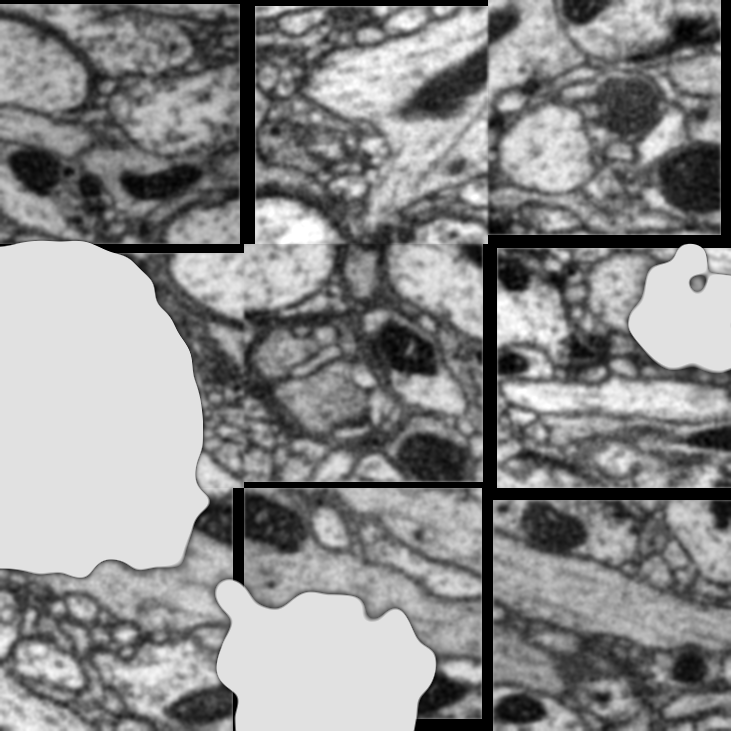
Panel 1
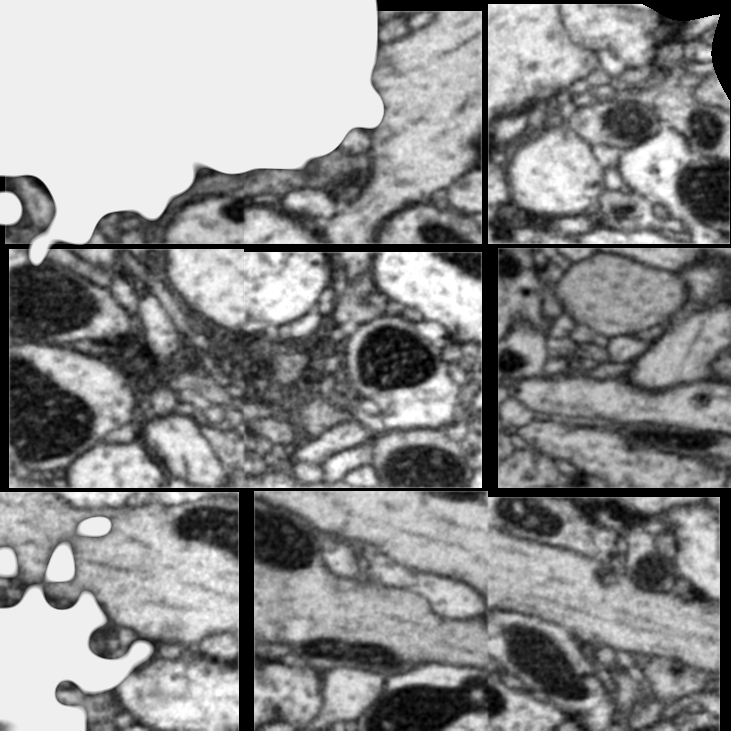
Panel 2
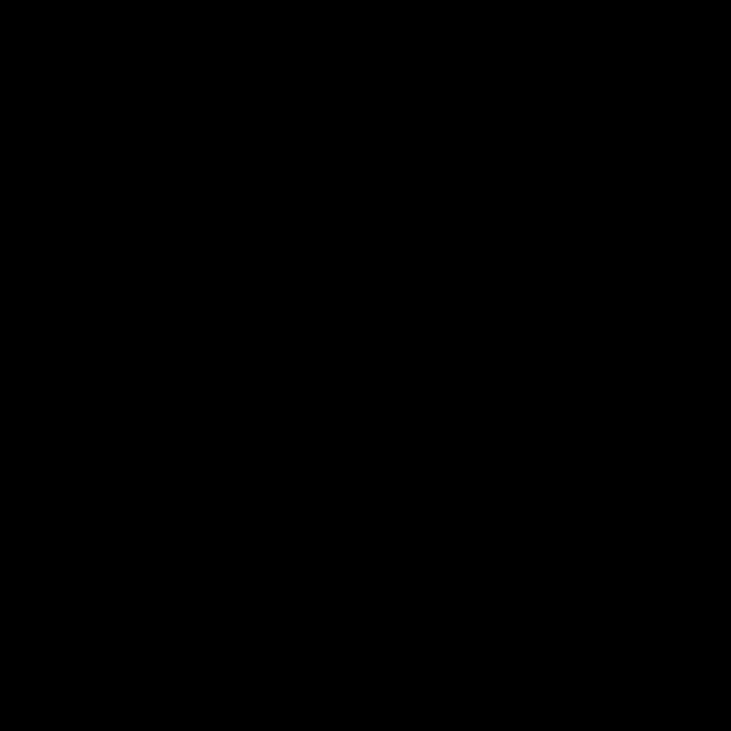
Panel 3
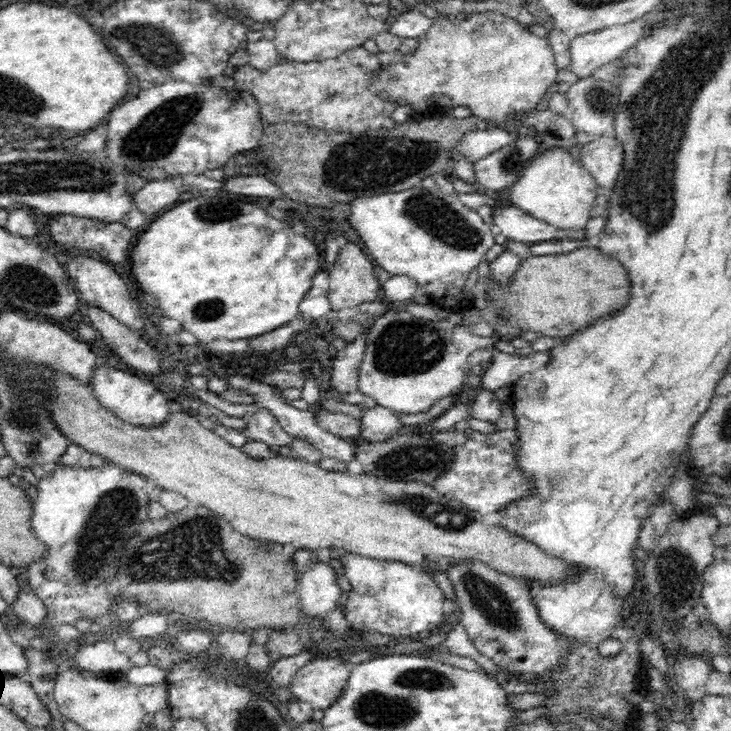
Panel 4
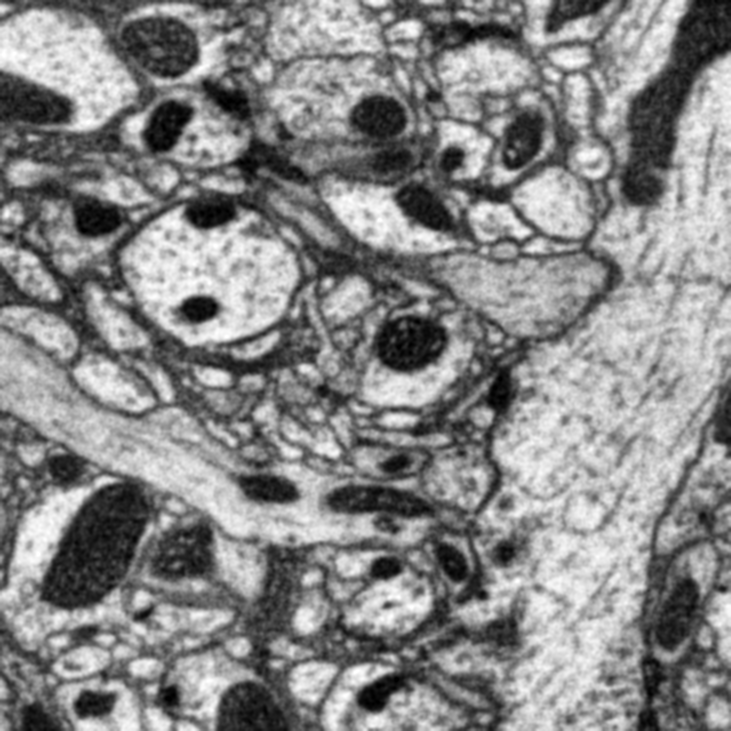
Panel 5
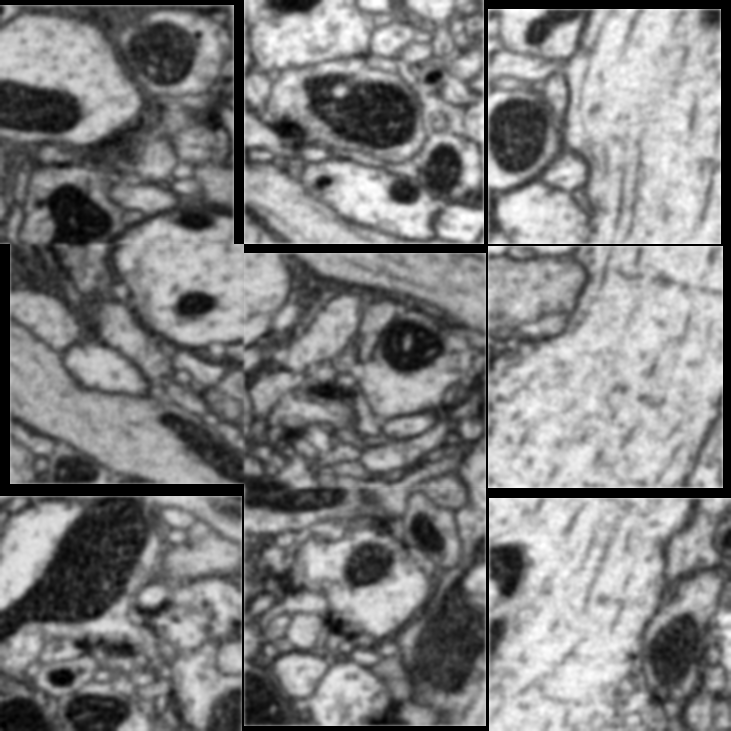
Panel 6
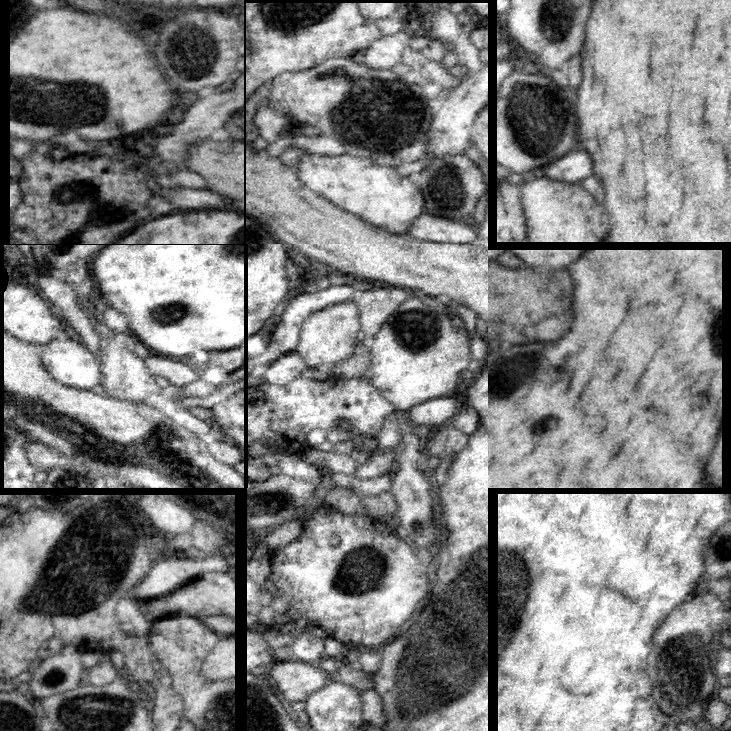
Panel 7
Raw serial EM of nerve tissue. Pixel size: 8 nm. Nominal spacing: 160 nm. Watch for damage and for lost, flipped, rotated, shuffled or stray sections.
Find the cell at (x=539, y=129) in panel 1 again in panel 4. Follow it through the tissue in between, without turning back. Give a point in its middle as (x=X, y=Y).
(x=556, y=189)

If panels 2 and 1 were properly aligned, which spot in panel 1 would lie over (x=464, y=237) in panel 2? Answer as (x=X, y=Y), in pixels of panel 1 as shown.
(x=481, y=231)

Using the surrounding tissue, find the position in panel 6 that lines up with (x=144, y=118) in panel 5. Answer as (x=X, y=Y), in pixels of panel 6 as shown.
(x=134, y=123)

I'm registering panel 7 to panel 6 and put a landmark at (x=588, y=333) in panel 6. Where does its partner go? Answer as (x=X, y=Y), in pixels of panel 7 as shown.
(x=588, y=338)

